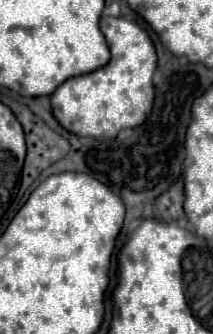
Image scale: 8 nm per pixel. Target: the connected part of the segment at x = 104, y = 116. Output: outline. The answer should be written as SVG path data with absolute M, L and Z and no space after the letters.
M101 16L99 28L109 44L111 60L81 76L65 80L49 96L55 120L77 136L91 138L115 138L123 128L139 126L151 112L153 104L153 72L157 68L157 54L149 34L131 20Z

